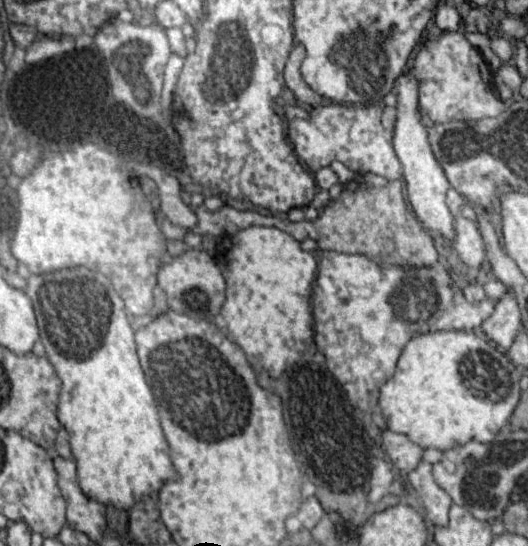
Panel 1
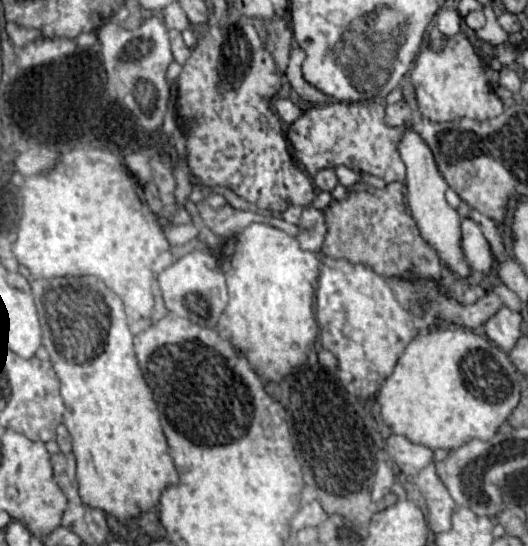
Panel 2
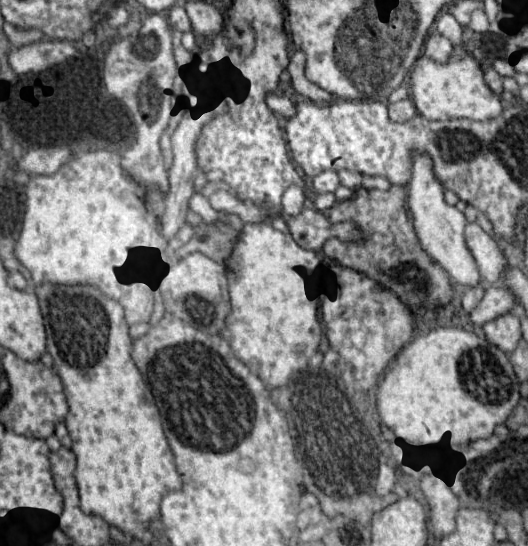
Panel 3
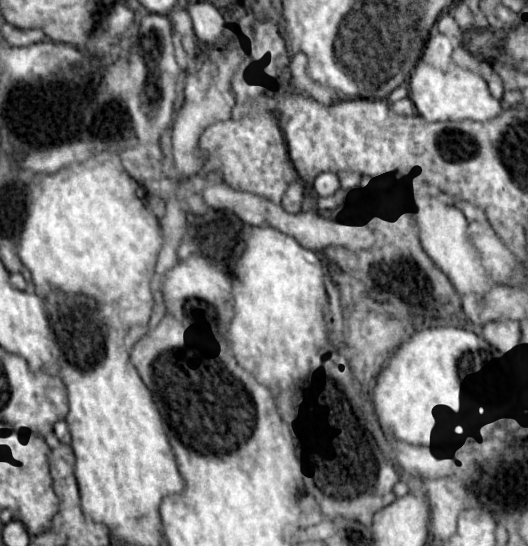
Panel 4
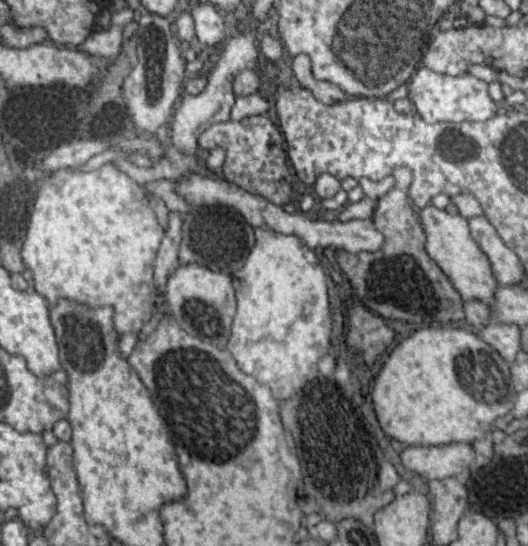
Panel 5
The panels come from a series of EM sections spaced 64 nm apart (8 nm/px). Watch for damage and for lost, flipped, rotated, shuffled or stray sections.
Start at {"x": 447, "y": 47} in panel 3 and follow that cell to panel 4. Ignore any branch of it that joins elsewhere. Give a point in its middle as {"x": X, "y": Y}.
{"x": 438, "y": 54}

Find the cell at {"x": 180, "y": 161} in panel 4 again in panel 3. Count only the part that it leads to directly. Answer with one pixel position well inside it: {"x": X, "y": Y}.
{"x": 185, "y": 168}

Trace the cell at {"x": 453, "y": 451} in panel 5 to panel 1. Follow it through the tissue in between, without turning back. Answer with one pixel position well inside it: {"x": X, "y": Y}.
{"x": 406, "y": 457}

